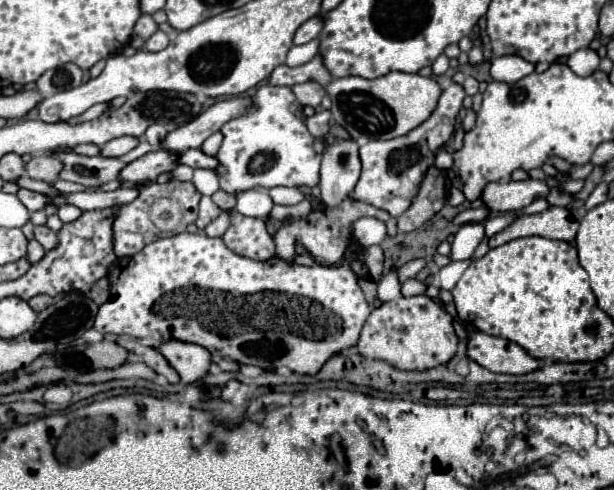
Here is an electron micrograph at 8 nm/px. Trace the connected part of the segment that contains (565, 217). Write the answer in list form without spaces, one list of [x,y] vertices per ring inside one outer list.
[[[547,208],[545,212],[519,216],[515,218],[505,230],[489,238],[489,246],[497,248],[509,240],[523,238],[523,236],[543,236],[553,240],[571,242],[573,234],[577,232],[577,220],[571,220],[571,212],[567,208]]]

